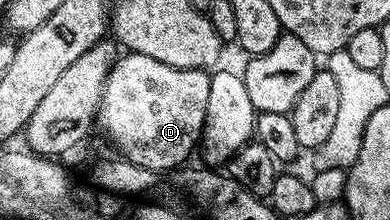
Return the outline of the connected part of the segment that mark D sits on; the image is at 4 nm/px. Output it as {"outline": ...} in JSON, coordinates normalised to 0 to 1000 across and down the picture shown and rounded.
{"outline":[[[351,236],[310,250],[277,327],[267,377],[267,441],[246,505],[244,559],[277,614],[305,705],[403,791],[428,764],[451,764],[490,691],[505,686],[513,614],[528,555],[528,459],[538,450],[541,341],[518,309],[449,309],[405,282],[405,264],[374,264]]]}

